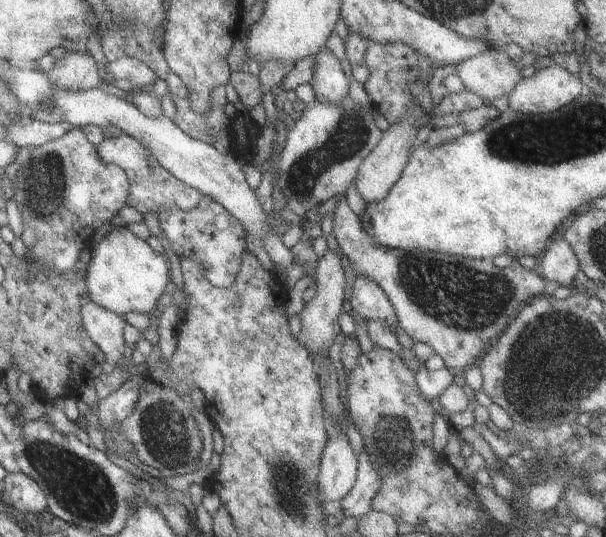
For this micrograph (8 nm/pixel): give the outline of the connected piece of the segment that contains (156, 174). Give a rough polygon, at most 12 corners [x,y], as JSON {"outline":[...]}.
{"outline":[[127,133],[95,150],[126,172],[127,206],[143,215],[204,196]]}

